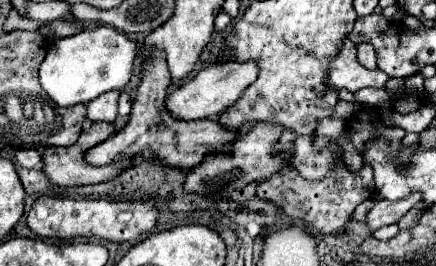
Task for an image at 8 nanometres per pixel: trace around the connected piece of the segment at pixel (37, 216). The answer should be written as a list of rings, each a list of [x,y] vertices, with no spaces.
[[[38,198],[28,212],[28,228],[40,238],[102,238],[110,242],[142,240],[154,228],[158,212],[152,204],[140,202],[106,202],[106,200],[68,200],[68,198]]]

